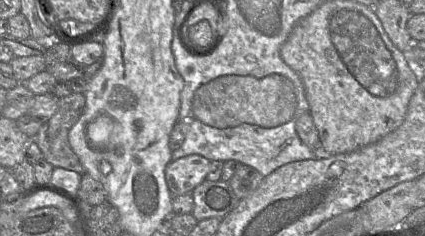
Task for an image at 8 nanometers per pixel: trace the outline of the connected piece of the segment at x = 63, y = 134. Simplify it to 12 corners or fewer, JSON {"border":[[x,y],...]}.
{"border":[[86,97],[59,98],[55,114],[34,140],[54,167],[83,175],[69,131],[84,112]]}

